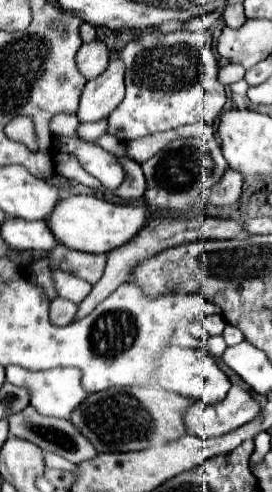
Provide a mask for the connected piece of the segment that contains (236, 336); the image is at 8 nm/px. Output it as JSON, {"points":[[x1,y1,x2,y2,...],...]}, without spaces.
{"points":[[229,324,226,325,222,335,227,346,234,346,244,341,244,336,241,331,237,327]]}

